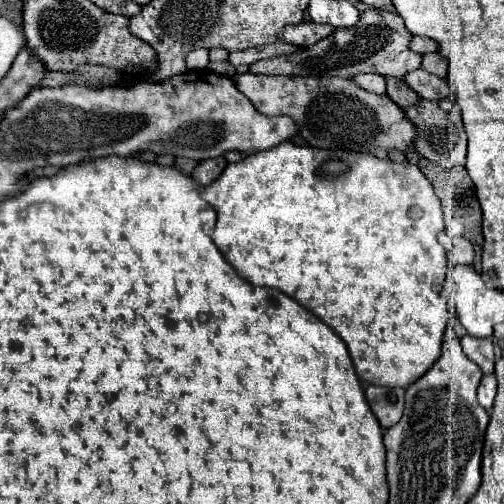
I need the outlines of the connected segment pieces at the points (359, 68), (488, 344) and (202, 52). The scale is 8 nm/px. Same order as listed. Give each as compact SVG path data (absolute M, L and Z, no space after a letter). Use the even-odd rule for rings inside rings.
M366 10L360 16L360 22L352 28L334 30L328 38L320 40L318 44L304 48L302 52L290 56L278 56L270 60L260 60L250 66L254 74L268 74L268 76L342 76L352 78L362 72L382 74L402 78L410 70L420 68L422 56L408 50L412 34L408 34L404 20L390 10Z
M464 336L462 338L462 348L470 360L474 360L484 374L494 374L494 348L490 338L474 338L474 336Z
M196 48L186 58L186 64L188 64L190 70L206 70L208 62L210 60L208 60L208 50L206 48Z

